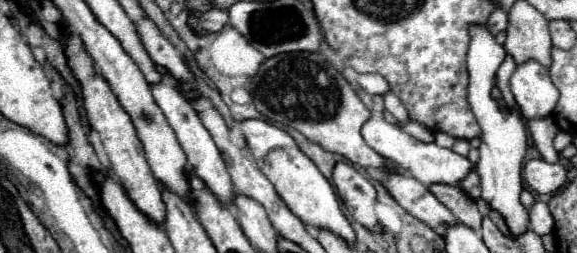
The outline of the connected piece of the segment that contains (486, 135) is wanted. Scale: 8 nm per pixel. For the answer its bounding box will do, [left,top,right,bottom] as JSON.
[467,23,529,237]

